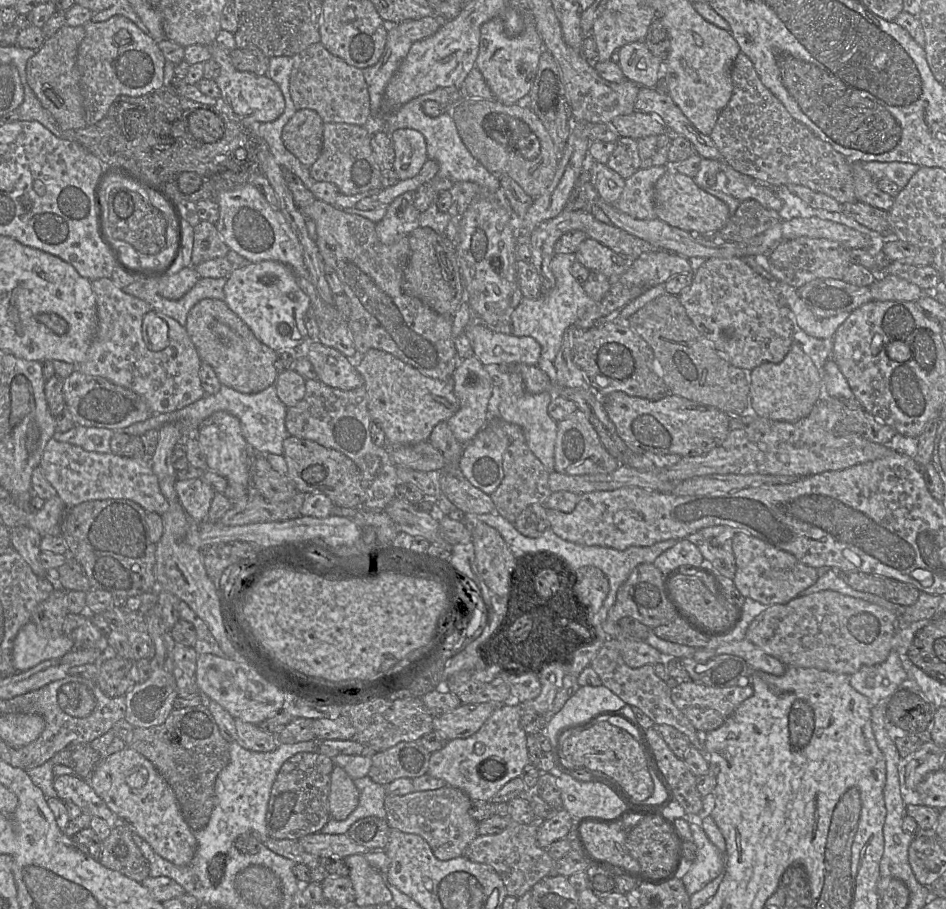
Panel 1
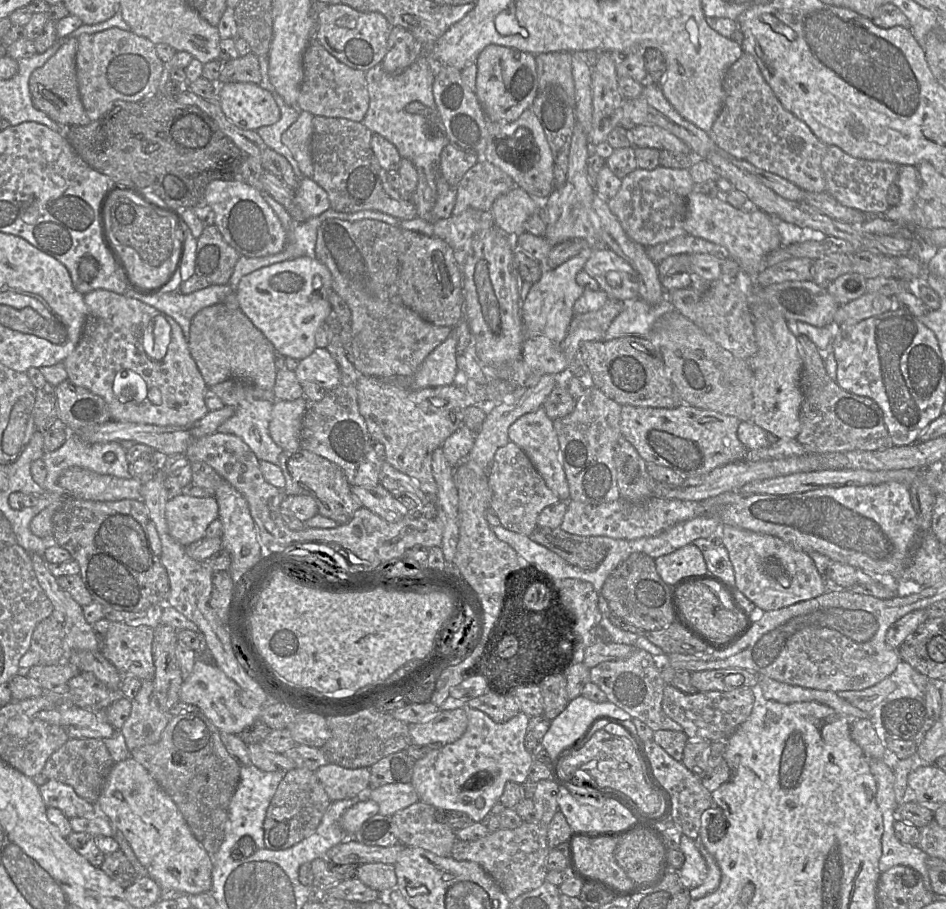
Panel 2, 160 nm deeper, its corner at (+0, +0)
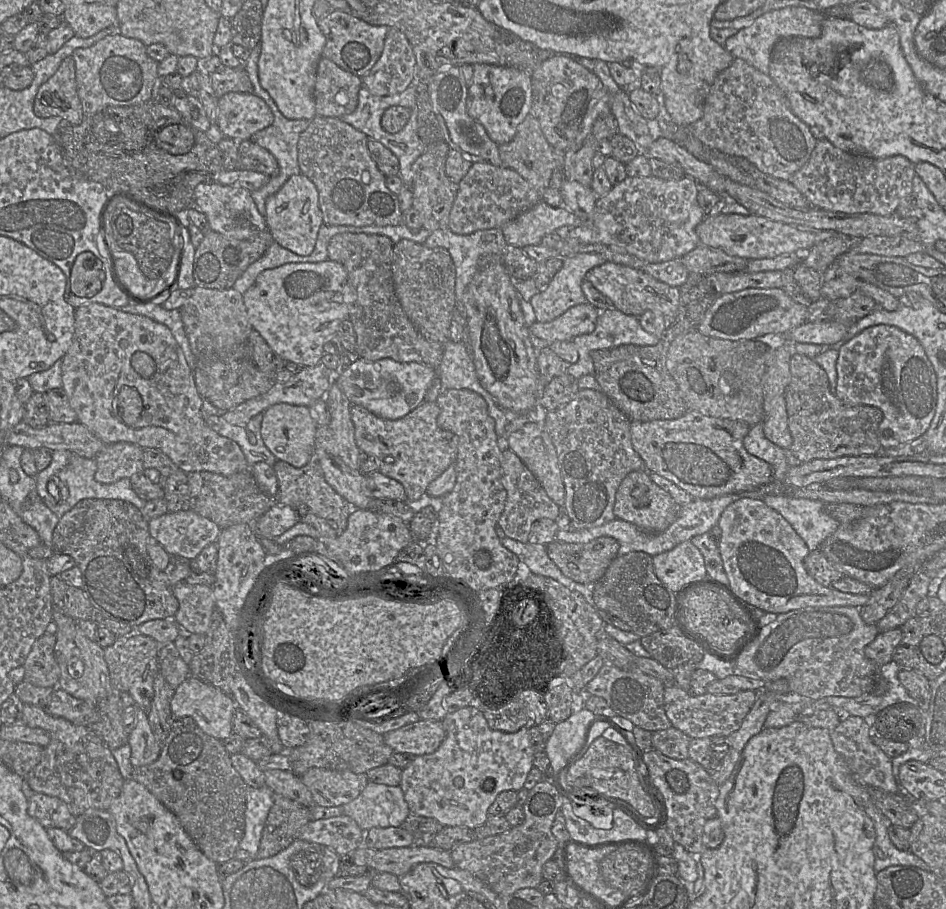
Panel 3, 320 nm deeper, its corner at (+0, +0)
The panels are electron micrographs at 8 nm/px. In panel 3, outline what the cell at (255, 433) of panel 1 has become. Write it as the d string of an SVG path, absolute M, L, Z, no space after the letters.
M263 414L252 417L246 425L232 425L220 415L220 421L214 431L236 442L245 455L249 468L258 462L274 466L277 458L265 446L261 437Z

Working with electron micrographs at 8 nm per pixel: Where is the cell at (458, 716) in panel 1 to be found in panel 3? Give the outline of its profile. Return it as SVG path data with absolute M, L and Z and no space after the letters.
M420 719L383 736L385 743L395 753L421 756L434 753L443 742L446 733L442 721Z

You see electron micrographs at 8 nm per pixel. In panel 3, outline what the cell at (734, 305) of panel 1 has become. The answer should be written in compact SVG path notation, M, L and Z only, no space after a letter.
M606 261L589 270L585 279L607 297L614 308L627 315L640 317L647 310L656 310L667 319L675 319L678 314L680 289L655 279L641 269Z

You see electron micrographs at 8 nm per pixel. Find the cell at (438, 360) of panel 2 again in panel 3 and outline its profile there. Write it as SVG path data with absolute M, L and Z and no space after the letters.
M392 359L355 360L340 375L333 376L351 405L362 406L378 417L388 420L403 418L419 406L437 377L437 369L417 362L399 363Z

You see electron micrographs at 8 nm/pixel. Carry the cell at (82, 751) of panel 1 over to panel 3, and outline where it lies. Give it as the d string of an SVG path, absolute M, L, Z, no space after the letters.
M30 704L23 705L22 722L33 728L41 728L50 736L39 763L26 777L29 787L35 793L61 799L76 818L89 808L108 810L120 794L125 779L103 738L88 726L52 716L44 708Z

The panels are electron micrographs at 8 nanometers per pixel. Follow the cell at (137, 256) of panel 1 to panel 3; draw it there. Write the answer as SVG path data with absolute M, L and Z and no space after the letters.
M107 239L116 258L116 268L121 280L136 295L151 299L166 292L172 285L175 274L167 272L162 278L150 280L141 271L134 256L121 249L114 239Z

